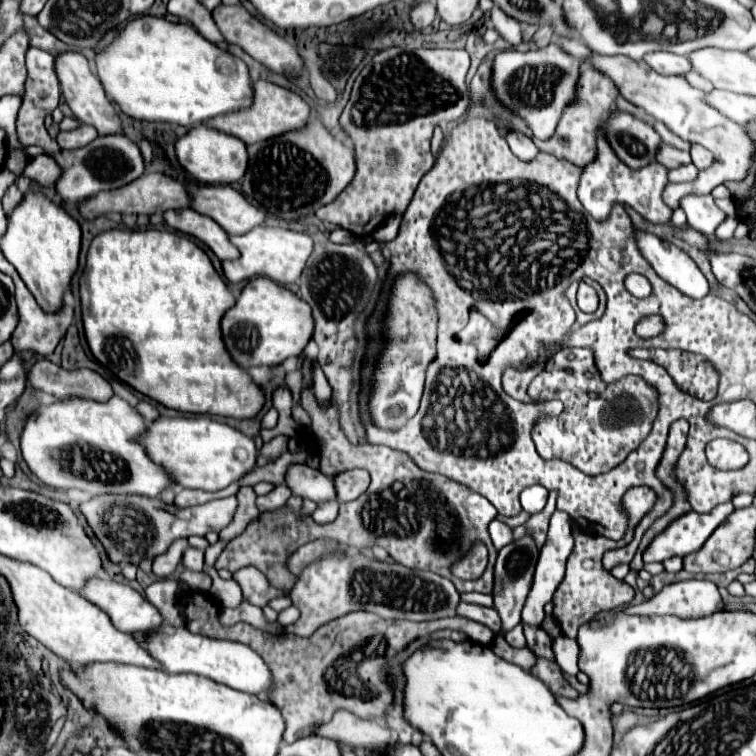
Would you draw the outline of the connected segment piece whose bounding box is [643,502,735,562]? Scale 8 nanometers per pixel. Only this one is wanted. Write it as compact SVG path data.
M723 502L715 506L707 514L689 512L675 522L667 526L665 532L661 532L651 546L643 554L643 562L663 562L671 556L687 556L693 550L701 548L705 540L713 534L713 530L729 518L733 512L731 502Z

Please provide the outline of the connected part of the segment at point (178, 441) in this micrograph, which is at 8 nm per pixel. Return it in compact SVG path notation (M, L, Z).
M209 416L159 418L149 428L151 432L147 432L147 440L143 440L143 444L147 444L147 454L157 464L167 464L167 468L171 468L171 476L175 476L175 482L181 488L217 492L239 482L257 466L255 440Z

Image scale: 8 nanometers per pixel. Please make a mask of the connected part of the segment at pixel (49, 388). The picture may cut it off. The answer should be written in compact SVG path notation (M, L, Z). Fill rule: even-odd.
M39 360L27 374L33 388L53 394L61 400L85 398L105 402L113 396L111 384L93 370L65 370L49 360Z

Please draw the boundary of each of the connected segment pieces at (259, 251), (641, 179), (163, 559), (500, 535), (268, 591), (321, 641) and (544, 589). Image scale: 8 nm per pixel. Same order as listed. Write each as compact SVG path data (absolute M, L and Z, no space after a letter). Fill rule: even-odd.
M259 226L243 236L231 236L231 242L239 248L241 258L235 262L223 262L223 272L231 282L243 282L255 276L267 276L273 282L287 286L297 284L301 272L307 266L309 256L313 254L313 238L305 232L293 232L287 228Z
M605 120L597 126L597 156L583 168L581 172L581 180L579 180L579 190L577 196L583 204L583 208L597 220L603 222L609 218L611 208L615 204L627 204L633 210L637 210L645 220L653 222L653 224L671 224L671 214L673 210L663 202L663 190L669 184L669 168L663 164L655 164L655 168L641 168L639 172L627 168L627 164L623 164L619 160L619 156L615 154L615 150L611 148L607 134L603 132Z
M187 538L175 540L175 542L167 548L167 552L163 552L161 556L157 556L157 558L153 560L153 572L155 572L157 576L161 576L161 578L169 576L169 574L175 570L175 566L181 562L181 554L183 554L183 550L185 550L187 546L189 546L189 544L187 544Z
M493 520L489 524L489 534L491 534L491 540L493 540L493 544L495 544L497 550L503 548L503 546L507 546L509 542L513 542L511 528L505 522L501 522L501 520Z
M241 568L239 572L235 572L233 576L241 590L243 590L243 598L249 600L255 606L265 606L269 600L277 598L277 596L285 596L285 592L277 586L273 586L265 574L261 574L257 568Z
M187 592L179 598L179 604L185 610L185 624L187 624L189 632L203 634L209 638L227 638L227 640L231 638L231 640L251 646L259 656L263 656L263 660L267 662L267 666L271 668L271 672L277 680L277 684L271 692L271 702L281 710L283 718L287 722L285 736L283 736L287 744L291 744L299 738L311 736L319 726L327 724L339 708L343 708L363 720L385 718L387 708L393 706L393 686L391 686L391 678L385 670L385 664L397 652L405 650L413 640L417 640L421 636L429 636L429 634L433 634L437 630L445 630L445 628L459 630L459 632L467 634L467 638L471 638L473 642L483 644L483 646L489 646L495 638L495 634L487 626L483 626L479 622L471 622L461 616L431 620L431 622L407 622L407 620L393 622L393 620L383 620L381 616L375 616L371 612L345 614L337 620L323 624L309 638L303 638L303 636L297 636L291 632L283 632L283 636L271 636L271 634L261 632L245 622L237 622L237 624L225 628L219 622L221 606L217 602L213 604L209 594ZM375 636L381 638L385 654L365 656L355 668L333 668L337 664L337 660L349 660L355 650L365 648L365 644Z
M555 510L555 514L551 516L551 526L549 526L547 542L541 548L541 556L539 556L537 561L531 592L529 592L527 600L525 600L525 606L523 606L523 614L521 614L521 620L523 622L533 624L533 626L541 626L541 622L545 618L543 606L551 600L553 592L561 584L561 580L565 576L565 562L567 562L569 554L573 552L573 546L575 546L575 540L573 540L573 532L571 532L571 518L565 512Z

